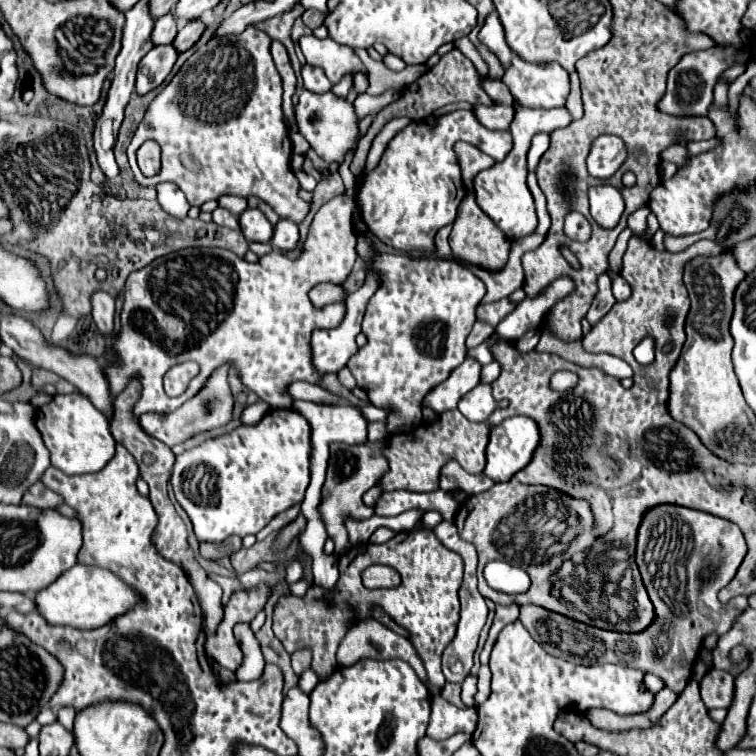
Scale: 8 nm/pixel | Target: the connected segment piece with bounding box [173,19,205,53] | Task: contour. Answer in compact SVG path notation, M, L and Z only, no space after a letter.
M201 19L189 21L189 23L177 33L177 37L175 37L175 41L173 41L173 47L175 47L179 53L187 51L187 49L203 35L203 31L205 31L205 23L203 23Z

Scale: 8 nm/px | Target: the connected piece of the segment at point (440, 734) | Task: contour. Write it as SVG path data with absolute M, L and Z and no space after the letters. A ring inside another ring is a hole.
M441 695L433 697L433 711L431 711L431 723L427 729L427 737L435 741L443 741L459 731L473 733L477 725L477 711L475 709L459 709L445 701Z

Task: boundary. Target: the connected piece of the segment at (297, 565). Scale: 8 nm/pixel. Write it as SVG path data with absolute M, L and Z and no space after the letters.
M295 559L287 569L287 581L301 581L303 577L305 577L305 569L303 569L301 561Z

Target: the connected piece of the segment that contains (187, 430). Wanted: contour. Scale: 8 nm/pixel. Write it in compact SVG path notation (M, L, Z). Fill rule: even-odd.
M221 365L221 369L215 369L213 377L201 389L201 393L197 393L193 399L185 401L177 411L165 413L165 415L161 415L161 413L141 415L141 425L145 425L145 429L153 437L157 437L159 441L163 441L169 447L173 447L197 433L211 431L215 427L223 427L225 423L227 423L227 365Z

